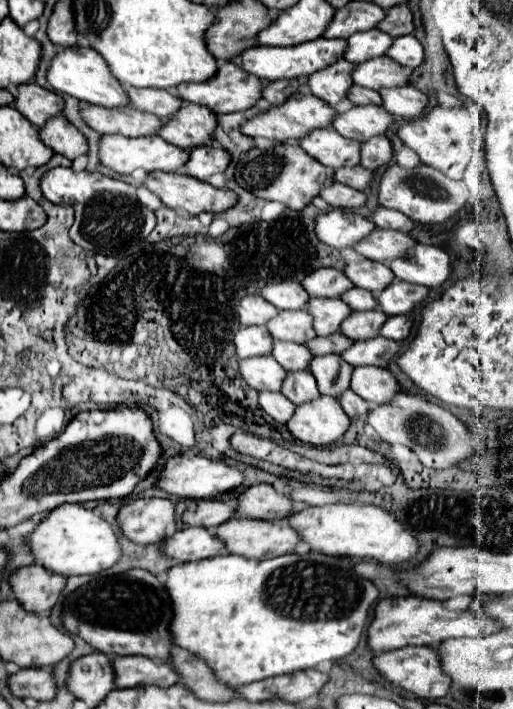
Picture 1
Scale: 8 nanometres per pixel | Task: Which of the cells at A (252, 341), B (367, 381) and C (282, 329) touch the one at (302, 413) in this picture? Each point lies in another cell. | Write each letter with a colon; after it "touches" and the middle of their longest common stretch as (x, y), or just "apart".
A: apart
B: apart
C: apart

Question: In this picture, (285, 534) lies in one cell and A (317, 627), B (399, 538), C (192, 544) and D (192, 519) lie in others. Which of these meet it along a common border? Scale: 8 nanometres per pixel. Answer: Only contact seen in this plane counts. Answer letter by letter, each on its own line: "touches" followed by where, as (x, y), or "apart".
A: touches (258, 558)
B: touches (295, 530)
C: touches (222, 539)
D: touches (225, 522)

